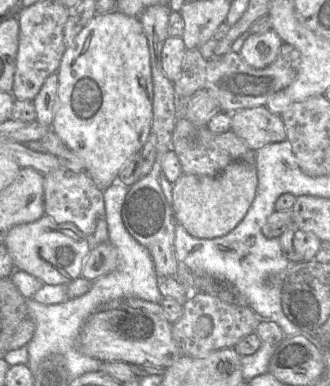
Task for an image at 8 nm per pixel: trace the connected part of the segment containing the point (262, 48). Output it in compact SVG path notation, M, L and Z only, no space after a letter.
M273 30L251 34L243 42L240 55L251 67L265 68L276 59L282 44L282 39Z

